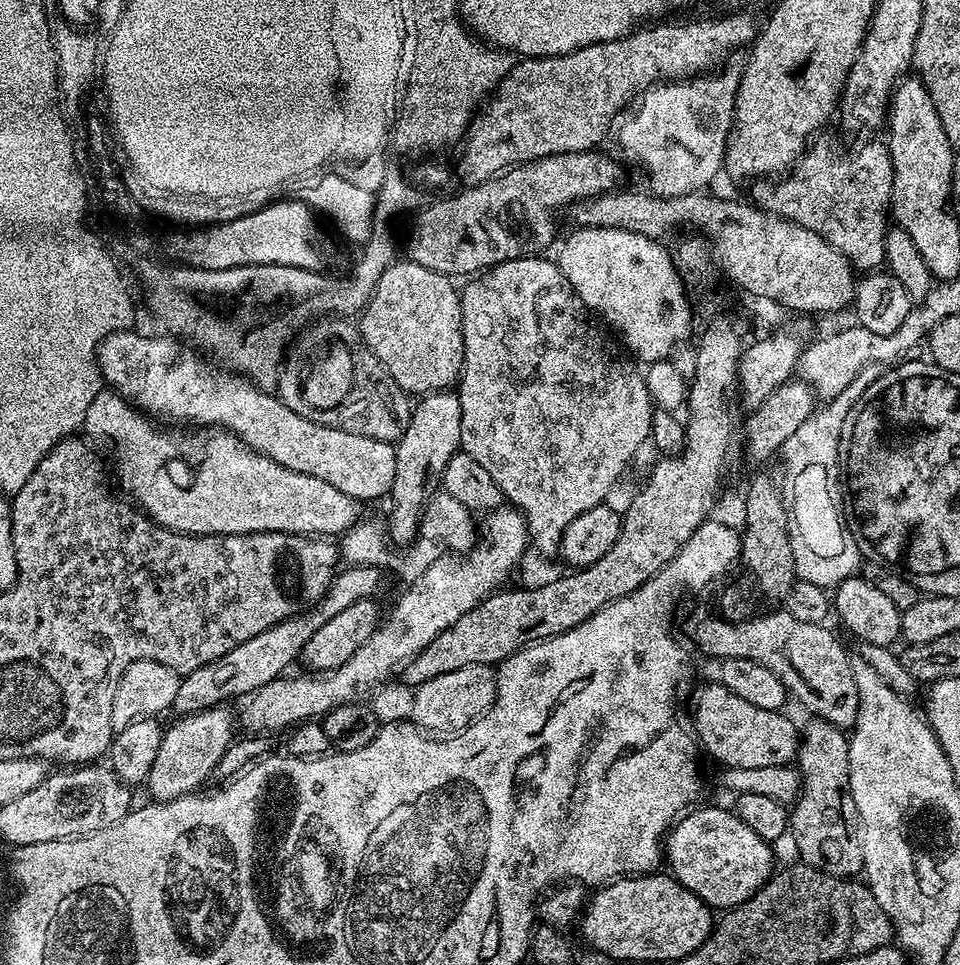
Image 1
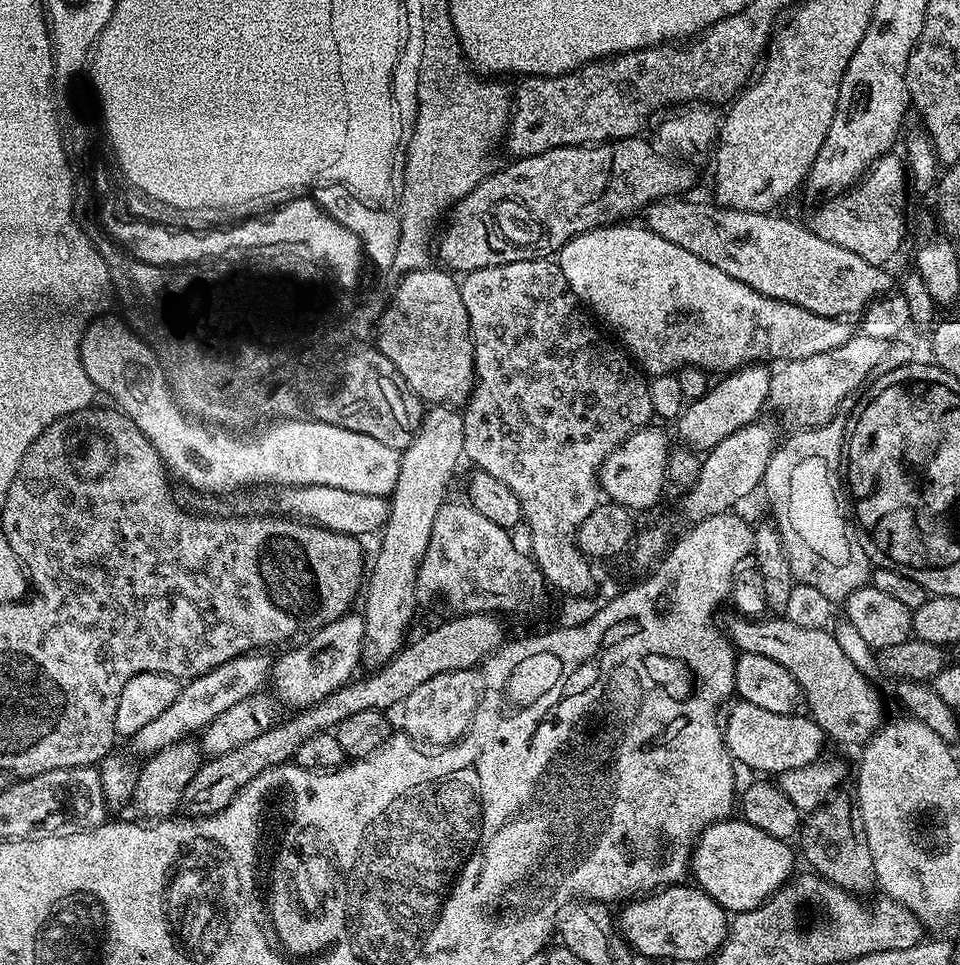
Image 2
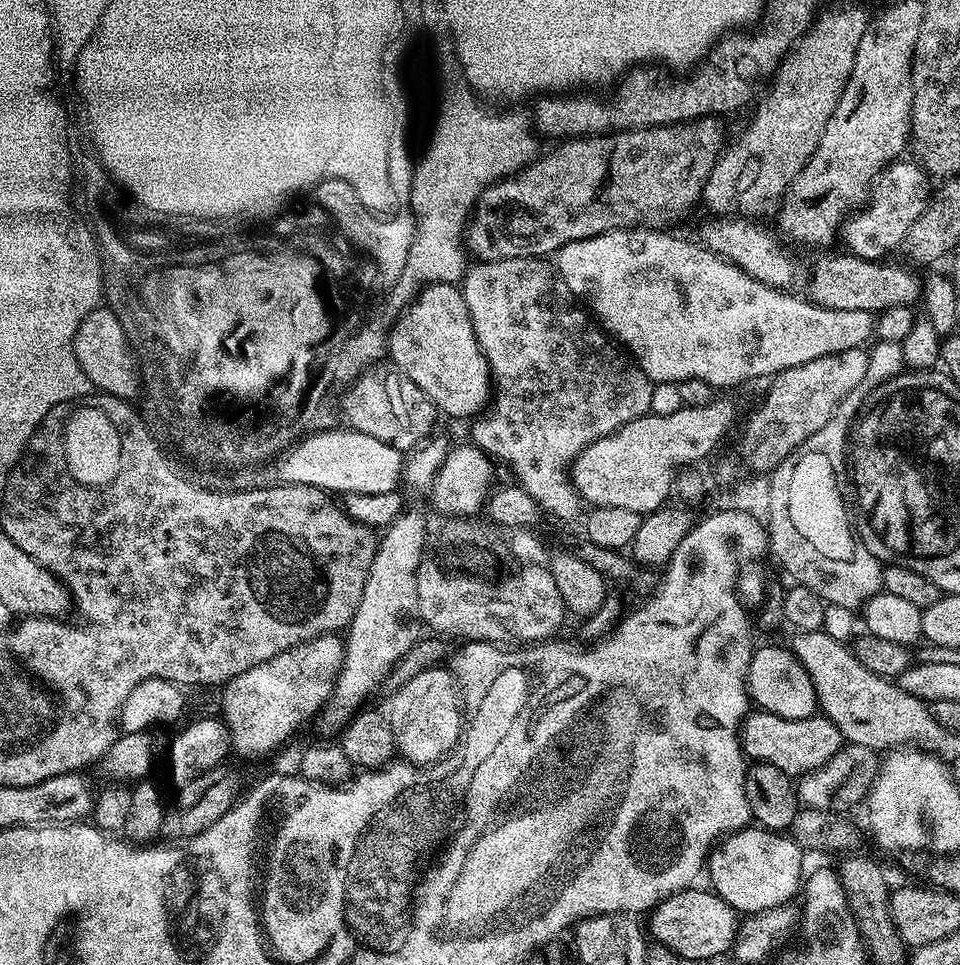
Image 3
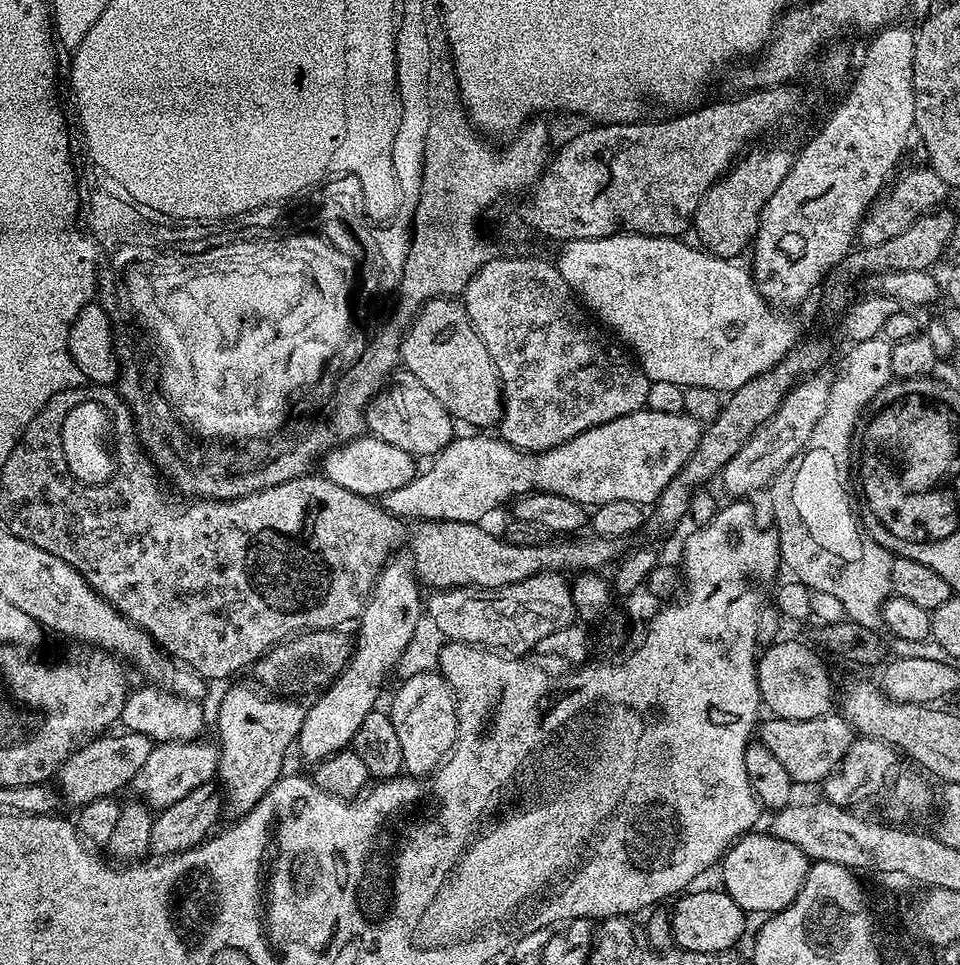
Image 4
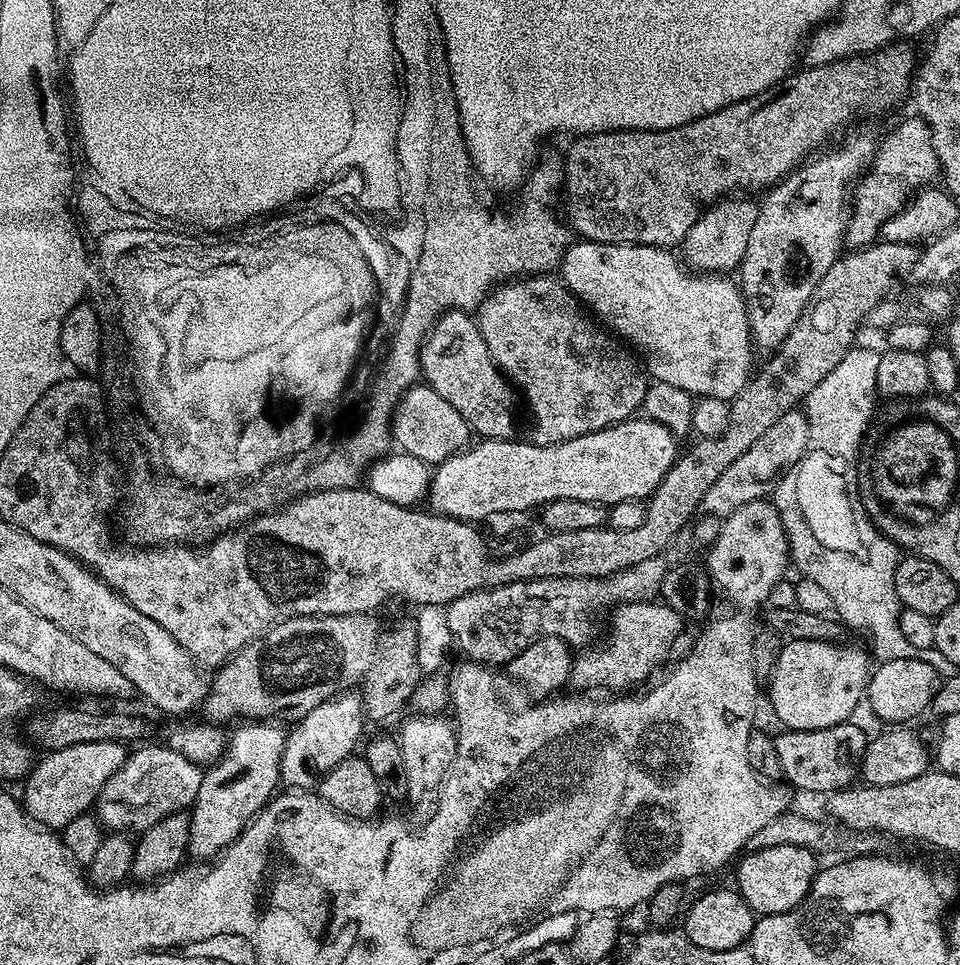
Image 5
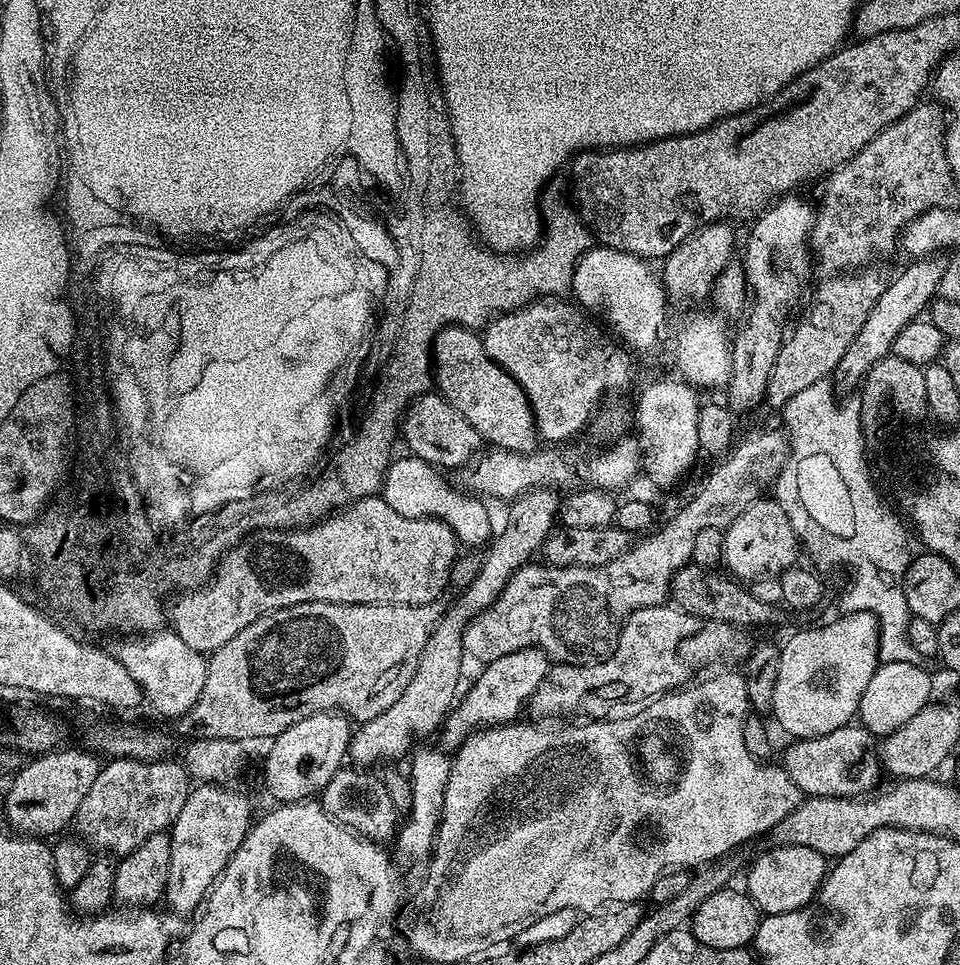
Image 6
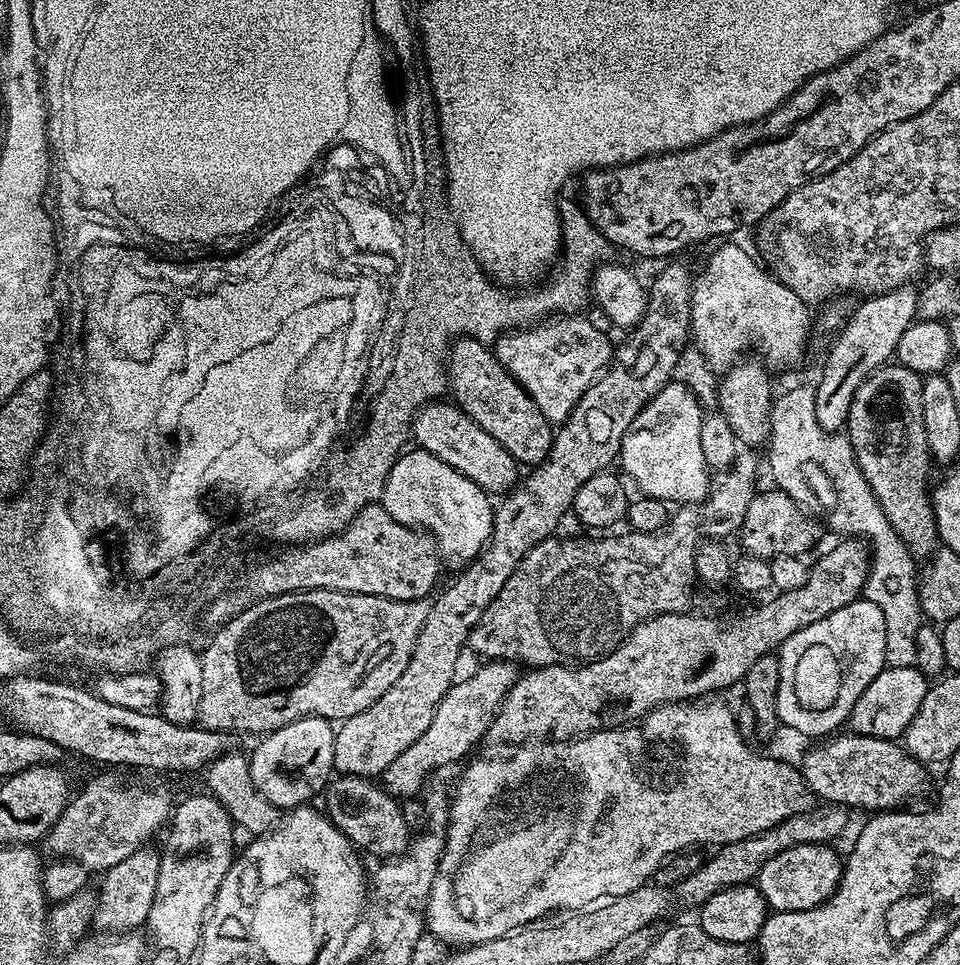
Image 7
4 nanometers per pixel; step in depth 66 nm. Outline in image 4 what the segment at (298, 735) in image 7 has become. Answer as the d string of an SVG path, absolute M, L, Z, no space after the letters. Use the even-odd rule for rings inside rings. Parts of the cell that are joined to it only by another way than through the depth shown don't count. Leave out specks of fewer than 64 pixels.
M407 555L406 557L399 556L389 559L385 564L372 588L372 593L364 601L364 610L358 617L360 633L354 636L354 651L351 653L351 660L348 661L347 667L328 687L323 689L322 694L315 697L317 700L308 708L306 718L302 722L298 749L300 748L301 758L309 760L309 765L315 766L321 760L347 749L353 743L362 722L377 707L376 699L379 698L380 691L383 690L384 683L388 680L388 675L393 675L399 659L410 645L410 640L414 638L415 626L418 625L418 620L422 615L422 596L420 600L422 588L418 583L413 561Z

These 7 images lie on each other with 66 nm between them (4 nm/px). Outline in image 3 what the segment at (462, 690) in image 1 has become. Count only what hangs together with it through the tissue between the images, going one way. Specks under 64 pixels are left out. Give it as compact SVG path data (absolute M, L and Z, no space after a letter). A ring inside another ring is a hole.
M447 667L427 668L395 689L392 709L386 715L393 726L396 751L407 763L431 766L459 745L466 728L466 712L460 705L461 681Z

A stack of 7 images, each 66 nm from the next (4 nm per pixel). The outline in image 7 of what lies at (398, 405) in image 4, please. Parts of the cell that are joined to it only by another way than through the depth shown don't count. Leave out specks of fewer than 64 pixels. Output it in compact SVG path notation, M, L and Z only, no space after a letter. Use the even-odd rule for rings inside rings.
M433 402L421 408L412 421L413 441L417 440L419 451L434 454L434 458L442 458L446 466L458 470L466 478L470 478L477 486L489 494L507 494L518 484L516 468L518 462L508 453L474 418L467 416L455 403Z

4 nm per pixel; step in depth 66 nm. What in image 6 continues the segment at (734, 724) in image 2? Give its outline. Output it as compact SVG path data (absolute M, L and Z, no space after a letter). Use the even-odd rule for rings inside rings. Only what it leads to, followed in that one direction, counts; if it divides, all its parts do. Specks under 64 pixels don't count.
M849 726L830 730L830 734L809 740L796 740L784 752L782 767L805 797L810 796L863 796L871 793L882 777L882 765L875 747L868 748L863 727Z

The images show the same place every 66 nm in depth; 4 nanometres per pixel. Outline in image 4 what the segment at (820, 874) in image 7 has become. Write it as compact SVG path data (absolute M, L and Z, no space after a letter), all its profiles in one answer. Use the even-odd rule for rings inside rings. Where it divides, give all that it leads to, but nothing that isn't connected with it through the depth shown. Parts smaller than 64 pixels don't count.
M753 831L747 836L741 836L719 861L720 880L723 891L728 893L734 902L746 914L764 912L771 914L780 912L786 906L793 904L806 882L808 856L798 850L790 842L782 842L782 838L774 838L767 831Z

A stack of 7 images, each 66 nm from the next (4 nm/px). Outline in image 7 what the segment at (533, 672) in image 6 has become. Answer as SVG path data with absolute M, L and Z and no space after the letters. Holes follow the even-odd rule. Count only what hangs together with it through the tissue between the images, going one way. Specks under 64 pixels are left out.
M507 660L481 664L484 665L477 672L470 673L465 680L460 678L452 683L442 702L438 704L438 710L434 710L434 722L426 726L422 738L408 746L383 772L382 784L389 794L396 798L415 797L423 789L422 784L429 783L427 780L431 772L436 772L455 760L463 761L469 755L467 752L479 740L483 741L487 737L488 728L500 712L502 702L517 682L518 671L516 672L517 665Z

